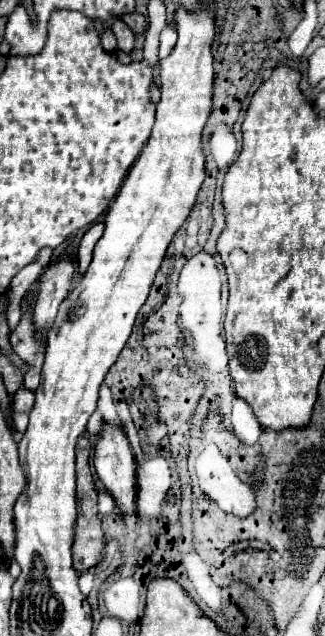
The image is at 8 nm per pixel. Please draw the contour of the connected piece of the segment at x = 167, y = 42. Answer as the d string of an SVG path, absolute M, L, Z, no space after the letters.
M166 25L162 29L162 35L160 35L159 59L166 58L170 54L174 43L176 43L176 29L172 29L170 25Z

